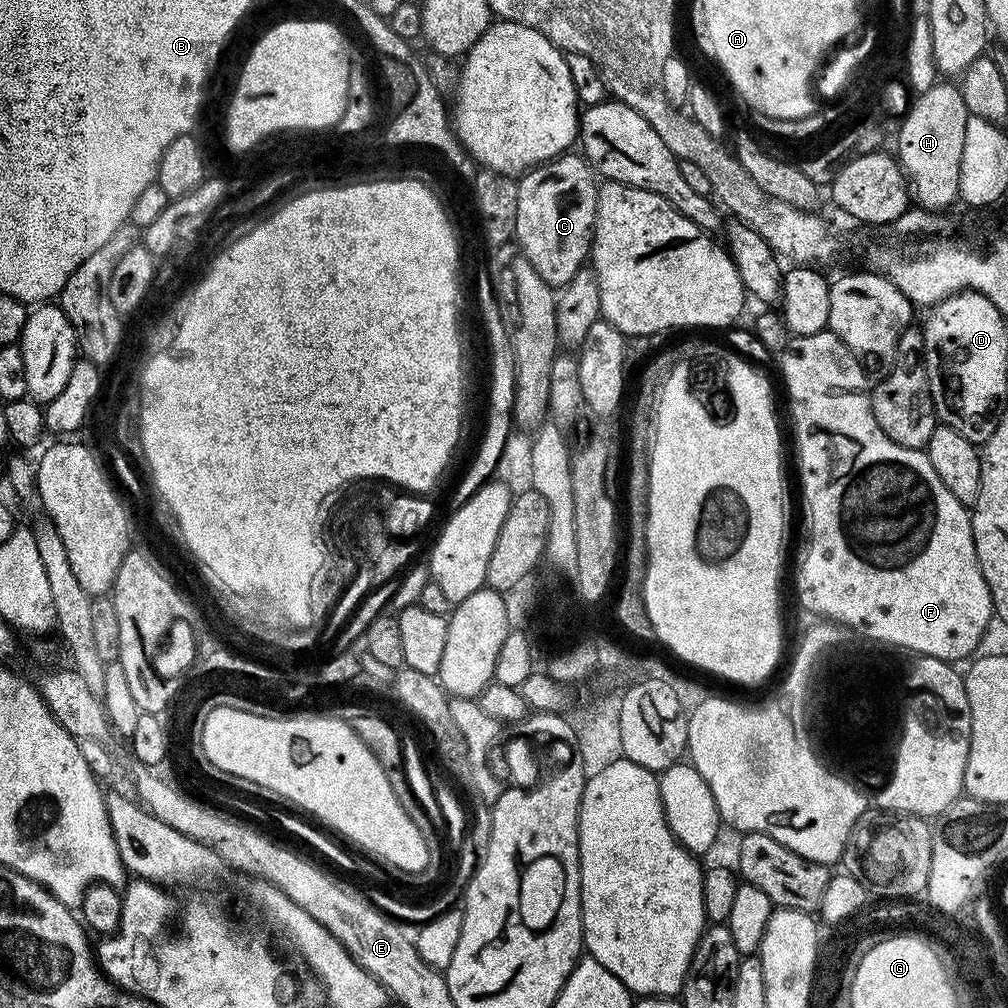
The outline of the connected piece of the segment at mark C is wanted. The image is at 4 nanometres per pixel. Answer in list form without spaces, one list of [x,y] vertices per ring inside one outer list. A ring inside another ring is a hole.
[[[565,154],[547,160],[545,164],[538,164],[529,168],[523,176],[519,177],[516,189],[518,190],[518,214],[516,215],[516,230],[514,240],[520,243],[519,255],[525,256],[538,270],[538,274],[553,290],[559,290],[578,274],[578,270],[585,267],[590,253],[594,247],[592,231],[598,228],[597,223],[597,197],[598,183],[594,169],[583,155]]]

